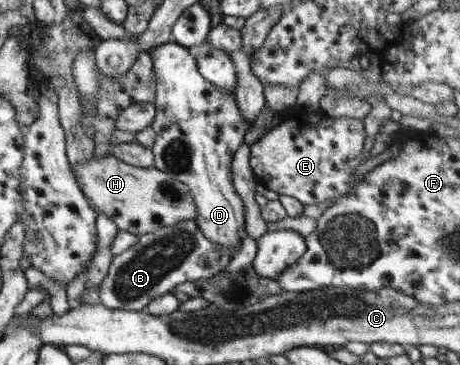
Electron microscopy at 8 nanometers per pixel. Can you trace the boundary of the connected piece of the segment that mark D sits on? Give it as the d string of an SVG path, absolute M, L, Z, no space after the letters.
M168 41L167 43L161 44L161 46L156 46L156 48L150 49L148 52L150 54L150 59L152 59L153 77L155 78L155 97L152 100L155 108L155 115L153 122L150 125L150 128L152 128L155 134L155 140L151 147L151 153L153 154L153 167L165 172L170 178L173 178L175 181L181 182L184 186L188 187L190 196L192 196L192 202L194 202L194 206L196 207L197 215L195 216L194 221L197 224L199 231L208 240L211 240L214 244L220 246L222 254L224 253L224 248L229 248L231 252L236 252L240 245L240 230L245 228L245 208L240 196L236 194L233 187L233 180L231 177L231 158L234 151L243 142L242 137L246 130L248 130L249 126L243 120L242 115L238 112L238 107L236 107L236 103L234 102L234 91L227 92L227 90L221 90L221 88L217 88L217 86L214 86L204 80L197 71L197 65L194 57L188 53L186 47L182 47L180 44Z

